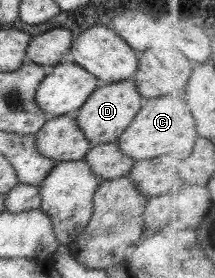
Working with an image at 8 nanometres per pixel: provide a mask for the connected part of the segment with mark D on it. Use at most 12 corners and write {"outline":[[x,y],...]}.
{"outline":[[132,79],[101,83],[75,123],[90,147],[116,142],[140,108]]}

